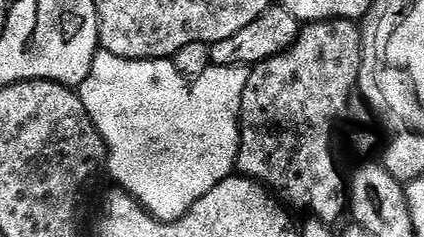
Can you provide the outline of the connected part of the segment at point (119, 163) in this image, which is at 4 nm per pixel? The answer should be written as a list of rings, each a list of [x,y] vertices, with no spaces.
[[[98,51],[93,56],[93,66],[87,79],[79,86],[79,92],[83,99],[83,107],[87,107],[87,115],[91,115],[95,127],[101,132],[101,138],[105,140],[107,166],[109,165],[110,175],[117,180],[114,182],[125,192],[130,193],[157,221],[179,220],[194,203],[203,199],[203,195],[207,195],[207,191],[211,191],[211,187],[215,187],[223,179],[234,176],[237,164],[237,148],[241,145],[241,100],[243,99],[243,87],[247,87],[248,78],[249,69],[243,65],[219,66],[210,64],[209,69],[203,71],[203,75],[190,79],[184,77],[169,59],[164,61],[128,61],[122,57]]]

